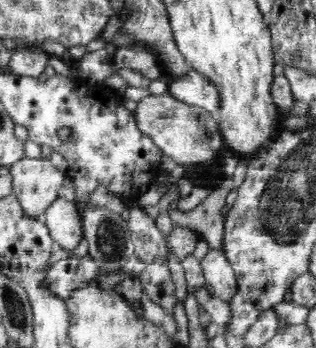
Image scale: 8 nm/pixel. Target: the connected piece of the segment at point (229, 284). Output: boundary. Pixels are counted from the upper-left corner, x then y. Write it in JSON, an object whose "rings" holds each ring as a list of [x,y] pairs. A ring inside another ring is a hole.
{"rings":[[[209,248],[207,255],[200,261],[200,267],[204,284],[213,288],[213,295],[227,302],[229,297],[235,293],[236,276],[230,262],[226,259],[224,250]]]}

